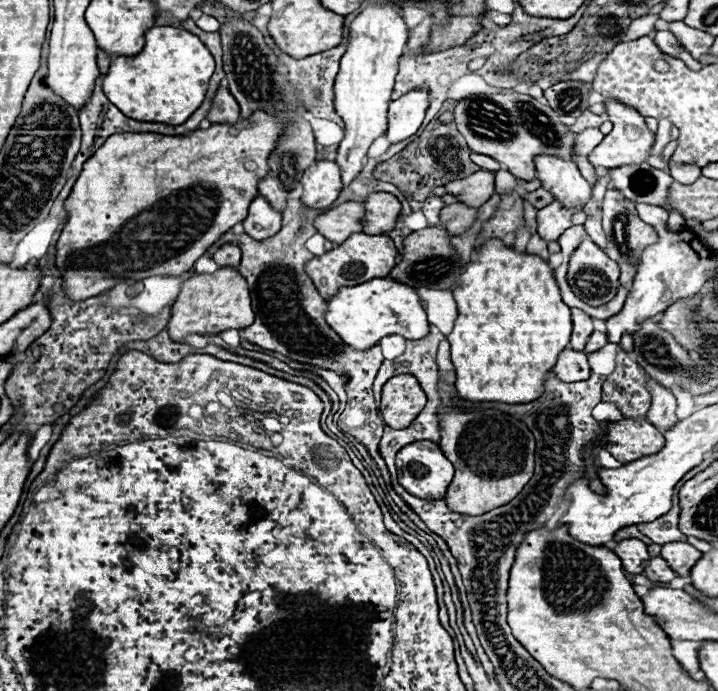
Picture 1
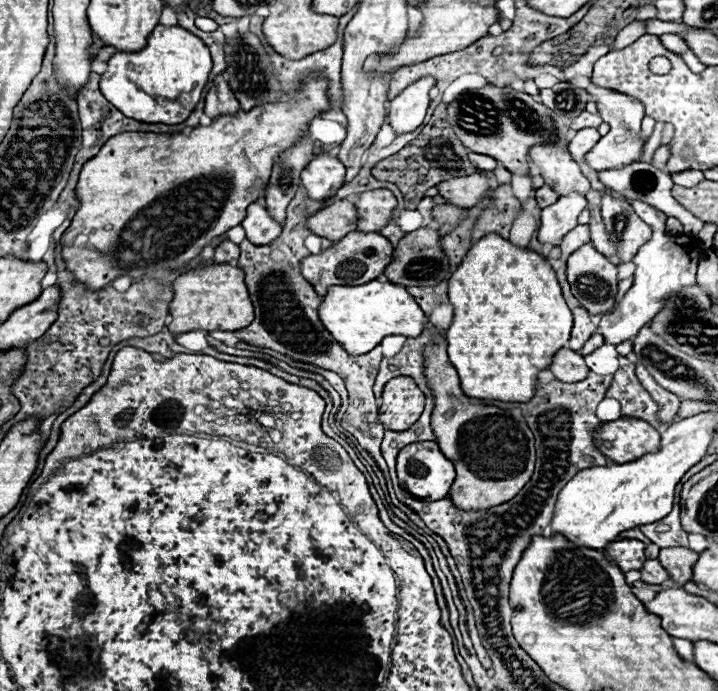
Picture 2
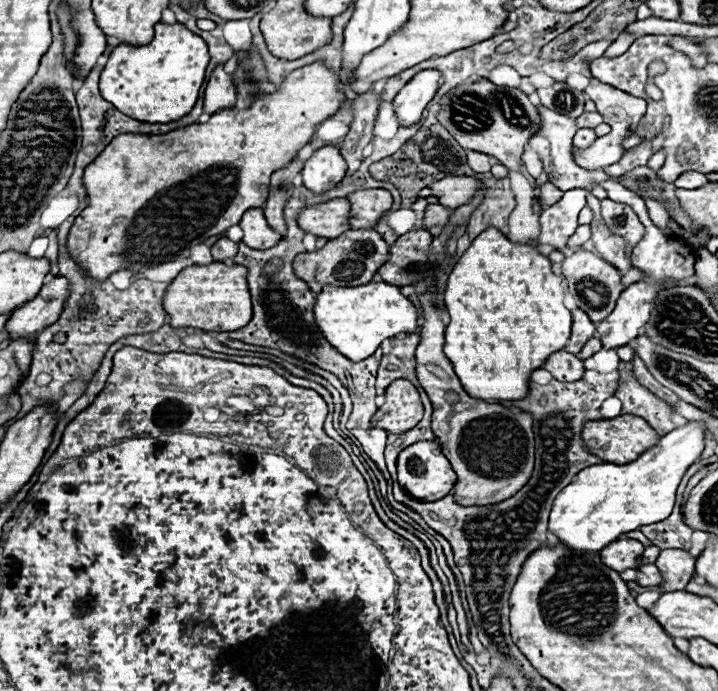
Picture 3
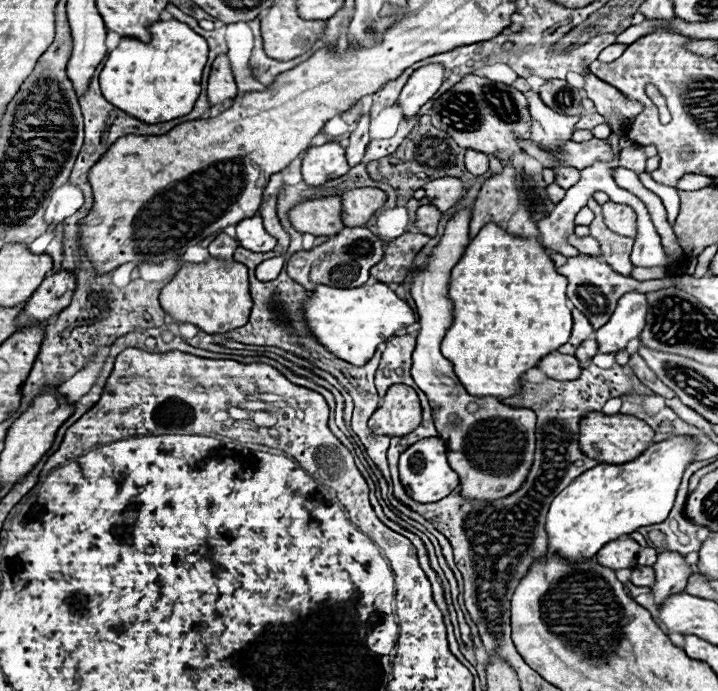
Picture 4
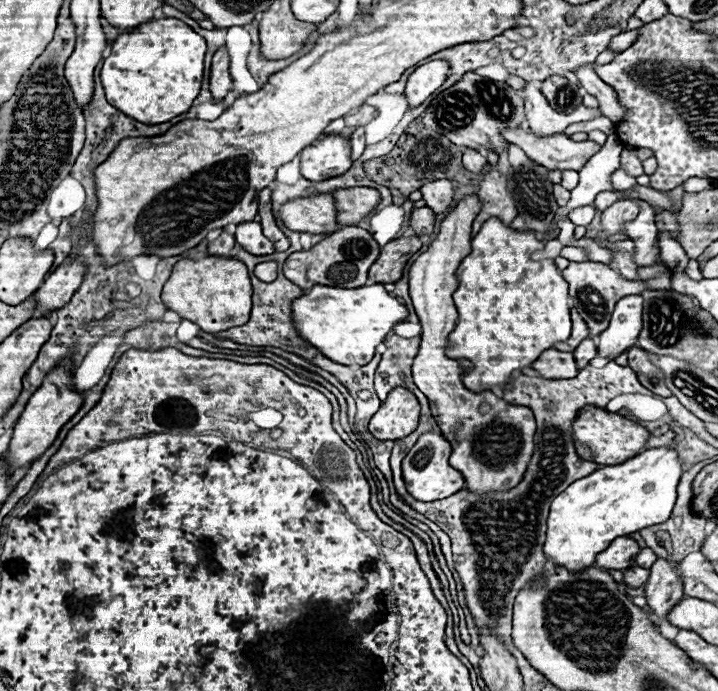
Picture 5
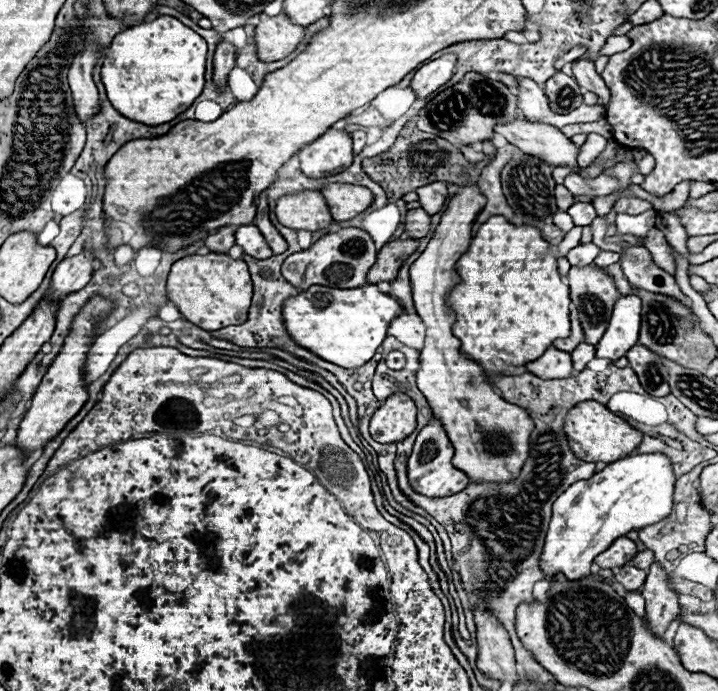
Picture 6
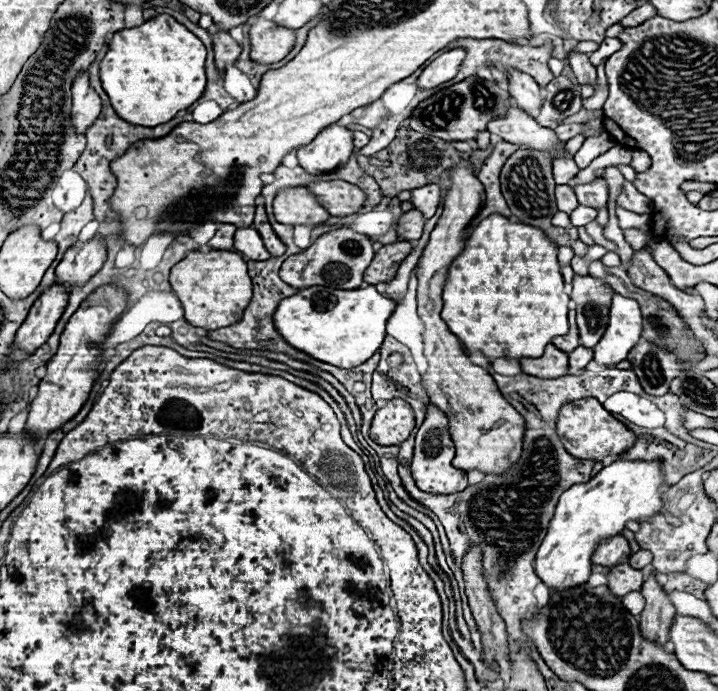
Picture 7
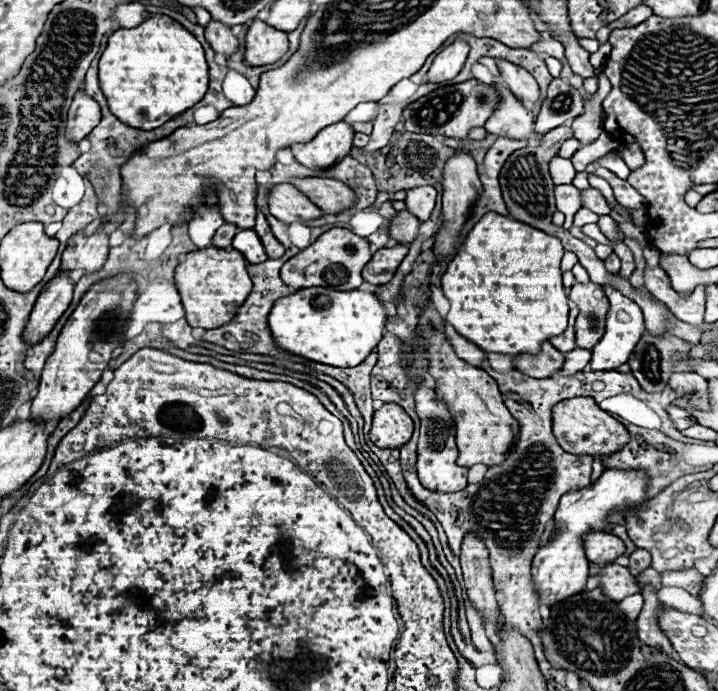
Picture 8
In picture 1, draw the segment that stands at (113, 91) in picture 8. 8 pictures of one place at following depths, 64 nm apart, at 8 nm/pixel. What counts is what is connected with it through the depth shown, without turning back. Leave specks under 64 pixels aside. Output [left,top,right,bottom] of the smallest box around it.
[102,26,214,124]

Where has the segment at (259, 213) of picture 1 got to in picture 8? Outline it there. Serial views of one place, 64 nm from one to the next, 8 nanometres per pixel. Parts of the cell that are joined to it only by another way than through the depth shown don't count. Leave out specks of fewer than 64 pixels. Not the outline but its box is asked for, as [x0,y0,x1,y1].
[232,230,268,264]

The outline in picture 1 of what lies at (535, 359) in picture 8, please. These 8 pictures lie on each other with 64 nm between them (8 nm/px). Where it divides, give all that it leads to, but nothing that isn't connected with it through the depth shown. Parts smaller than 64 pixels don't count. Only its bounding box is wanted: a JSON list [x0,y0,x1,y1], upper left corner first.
[552,348,590,382]

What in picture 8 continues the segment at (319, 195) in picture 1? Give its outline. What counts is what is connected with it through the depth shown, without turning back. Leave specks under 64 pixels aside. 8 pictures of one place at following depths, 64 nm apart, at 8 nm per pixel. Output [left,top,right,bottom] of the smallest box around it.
[290,122,354,168]

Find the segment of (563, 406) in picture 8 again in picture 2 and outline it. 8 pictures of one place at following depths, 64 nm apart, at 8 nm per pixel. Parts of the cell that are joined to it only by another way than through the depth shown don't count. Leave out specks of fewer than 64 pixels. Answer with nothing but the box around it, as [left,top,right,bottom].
[594,416,660,464]

